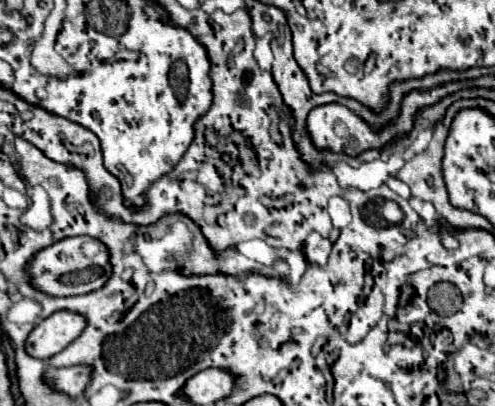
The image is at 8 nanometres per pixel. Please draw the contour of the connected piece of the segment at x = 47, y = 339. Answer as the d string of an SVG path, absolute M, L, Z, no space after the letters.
M59 310L41 320L27 338L27 352L35 358L51 358L81 336L87 320L79 312Z

